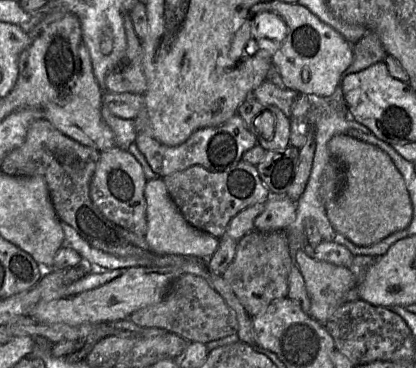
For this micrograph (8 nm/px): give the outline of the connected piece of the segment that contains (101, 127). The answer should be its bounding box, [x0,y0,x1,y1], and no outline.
[43,41,115,152]

